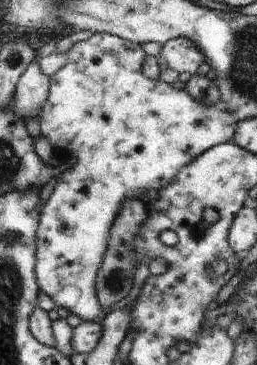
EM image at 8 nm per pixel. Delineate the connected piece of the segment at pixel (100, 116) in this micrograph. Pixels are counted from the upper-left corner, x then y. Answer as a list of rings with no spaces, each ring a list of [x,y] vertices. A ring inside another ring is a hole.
[[[107,32],[94,34],[88,40],[74,43],[65,55],[68,57],[67,65],[50,77],[49,99],[44,105],[44,108],[40,111],[39,119],[42,135],[51,143],[53,150],[56,150],[59,155],[65,157],[69,169],[63,172],[58,187],[48,197],[42,209],[37,238],[38,260],[36,274],[38,275],[37,279],[40,284],[40,289],[52,299],[56,307],[67,308],[70,313],[80,317],[83,322],[97,322],[102,325],[107,313],[103,310],[104,307],[97,293],[96,283],[98,271],[103,265],[104,257],[108,250],[108,242],[111,238],[112,225],[115,223],[121,207],[123,207],[124,199],[132,198],[133,196],[142,197],[145,195],[147,189],[154,188],[159,192],[163,187],[167,187],[176,178],[176,175],[180,173],[181,169],[189,165],[194,159],[199,158],[200,155],[203,155],[207,150],[215,146],[233,141],[239,121],[237,121],[236,117],[228,110],[228,107],[223,101],[206,106],[205,104],[200,104],[187,89],[176,89],[173,85],[161,79],[154,80],[148,75],[145,75],[144,63],[148,56],[147,53],[145,53],[145,49],[141,47],[141,44],[126,40],[115,34]]]

